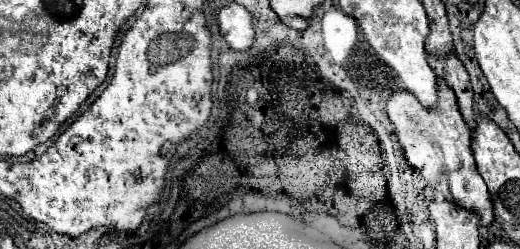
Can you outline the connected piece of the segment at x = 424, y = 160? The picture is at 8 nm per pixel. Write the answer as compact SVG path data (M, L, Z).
M438 78L438 104L436 108L424 108L418 98L408 90L394 90L386 102L386 112L390 122L394 124L394 134L398 136L408 162L414 170L424 178L436 192L444 194L452 202L460 202L462 208L474 210L480 214L482 226L490 226L494 220L492 200L488 196L486 182L476 170L472 148L470 148L470 128L462 120L456 104L454 90L446 84L446 80Z

